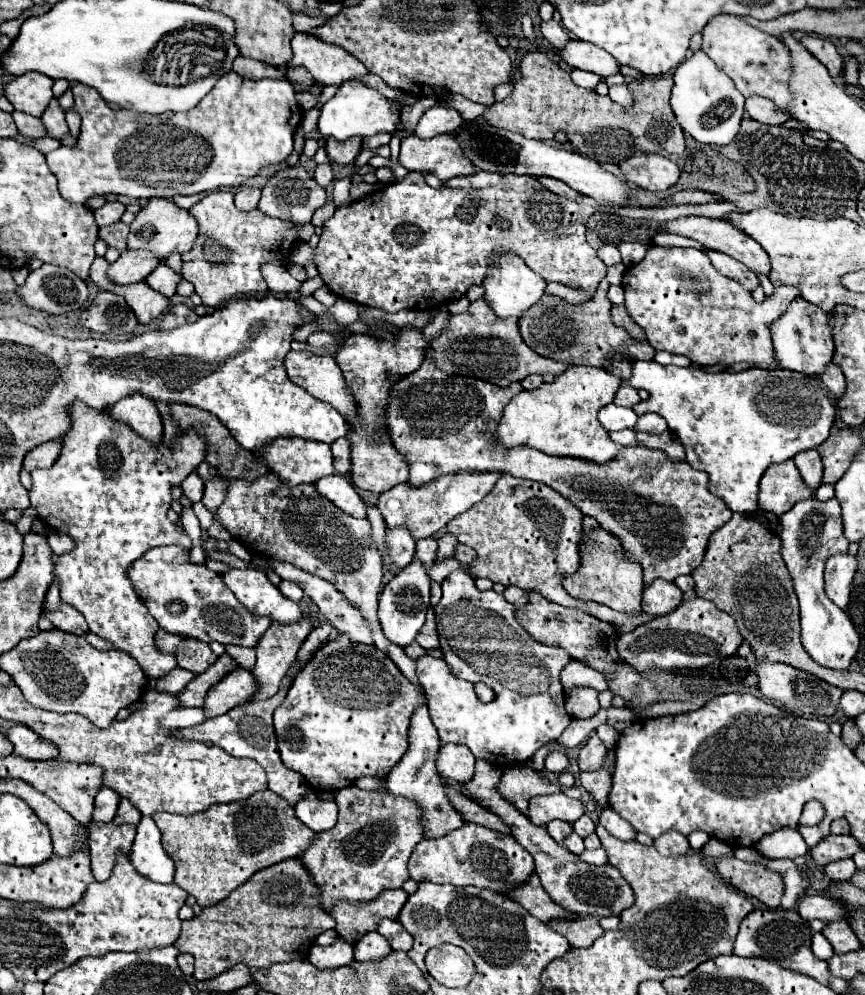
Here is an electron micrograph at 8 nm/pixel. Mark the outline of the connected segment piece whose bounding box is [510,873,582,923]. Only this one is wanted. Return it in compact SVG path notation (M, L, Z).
M536 873L528 879L528 883L518 887L516 891L512 891L510 897L514 901L518 901L530 915L538 917L544 923L550 923L554 919L582 919L582 915L572 913L572 911L560 907L558 903L554 903L548 897L548 893L542 889Z

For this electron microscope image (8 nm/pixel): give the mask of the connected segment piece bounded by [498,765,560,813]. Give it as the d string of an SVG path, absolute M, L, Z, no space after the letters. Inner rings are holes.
M516 765L502 773L498 791L504 799L512 801L522 813L526 813L526 803L530 797L536 797L540 793L556 793L560 787L542 781L538 773L528 765Z

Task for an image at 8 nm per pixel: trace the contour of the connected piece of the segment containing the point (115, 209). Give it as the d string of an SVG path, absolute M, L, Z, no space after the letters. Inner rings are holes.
M110 201L110 203L106 203L104 207L96 209L96 211L94 211L94 217L96 217L98 227L106 227L106 225L112 225L112 223L120 221L120 217L122 217L124 211L126 211L126 207L124 207L122 203Z

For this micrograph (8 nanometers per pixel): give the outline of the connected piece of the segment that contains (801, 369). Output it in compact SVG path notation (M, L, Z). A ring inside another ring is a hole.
M800 297L794 299L788 311L772 325L772 341L774 341L774 351L780 367L804 375L822 373L834 355L834 341L826 323L826 313L820 307Z

